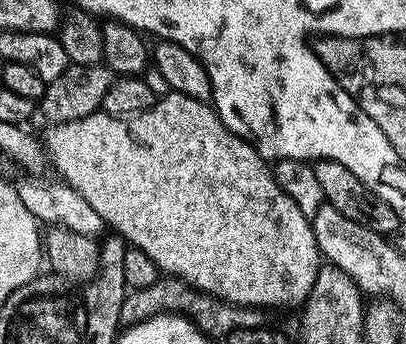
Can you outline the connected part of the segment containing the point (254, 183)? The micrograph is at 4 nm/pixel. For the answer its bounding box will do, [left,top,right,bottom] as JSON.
[43,91,323,308]

